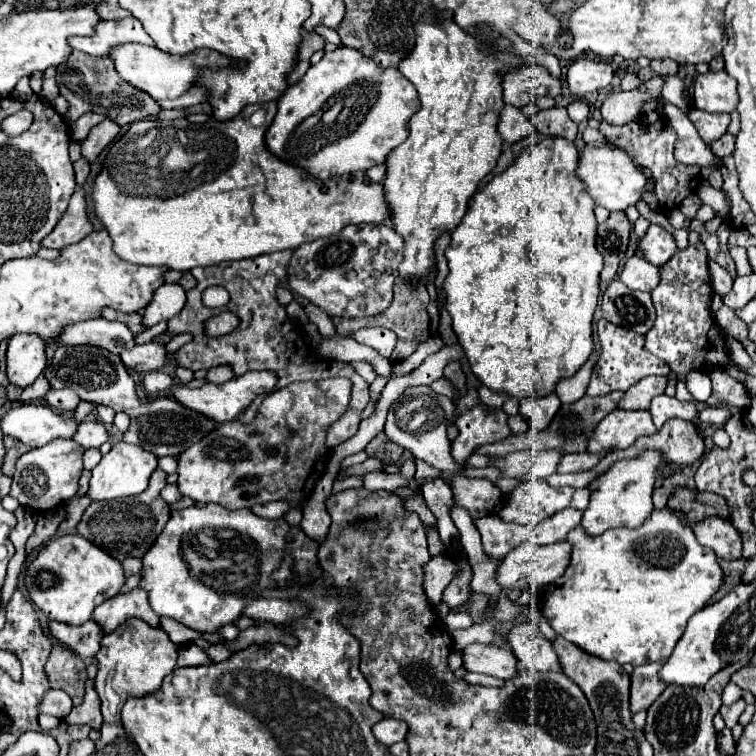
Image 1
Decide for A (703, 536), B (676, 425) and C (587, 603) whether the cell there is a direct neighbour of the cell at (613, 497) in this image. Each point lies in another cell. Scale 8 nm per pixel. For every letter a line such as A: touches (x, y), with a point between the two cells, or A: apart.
A: apart
B: touches (657, 449)
C: touches (615, 527)

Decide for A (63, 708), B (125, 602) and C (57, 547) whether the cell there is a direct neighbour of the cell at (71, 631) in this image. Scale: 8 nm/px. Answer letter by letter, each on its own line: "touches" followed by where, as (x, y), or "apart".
A: apart
B: touches (97, 625)
C: touches (70, 623)

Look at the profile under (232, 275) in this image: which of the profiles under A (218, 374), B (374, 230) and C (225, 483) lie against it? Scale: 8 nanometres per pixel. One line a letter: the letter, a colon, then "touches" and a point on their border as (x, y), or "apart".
A: touches (223, 364)
B: touches (288, 267)
C: touches (324, 379)

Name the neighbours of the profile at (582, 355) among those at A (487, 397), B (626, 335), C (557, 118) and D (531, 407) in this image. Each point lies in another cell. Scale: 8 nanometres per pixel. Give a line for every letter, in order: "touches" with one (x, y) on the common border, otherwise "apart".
A: touches (495, 391)
B: touches (594, 336)
C: touches (562, 136)
D: touches (537, 396)

